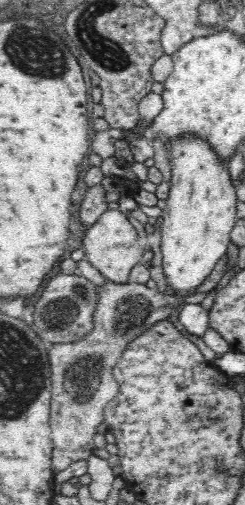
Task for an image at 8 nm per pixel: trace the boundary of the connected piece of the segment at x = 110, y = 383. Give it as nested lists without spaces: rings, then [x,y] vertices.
[[[105,279],[96,289],[99,303],[93,333],[73,343],[54,343],[48,352],[52,367],[49,424],[54,443],[51,456],[55,472],[64,471],[71,463],[92,455],[98,425],[104,421],[105,405],[119,392],[113,368],[128,343],[142,335],[148,327],[156,325],[156,322],[166,320],[184,302],[174,294],[166,295],[158,292],[157,288],[148,288],[144,283],[114,283]]]

